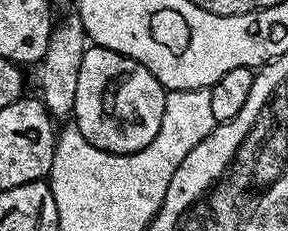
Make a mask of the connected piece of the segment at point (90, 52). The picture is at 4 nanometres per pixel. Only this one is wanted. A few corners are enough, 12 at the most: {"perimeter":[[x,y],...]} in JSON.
{"perimeter":[[89,46],[73,123],[101,150],[136,152],[165,118],[162,82]]}

